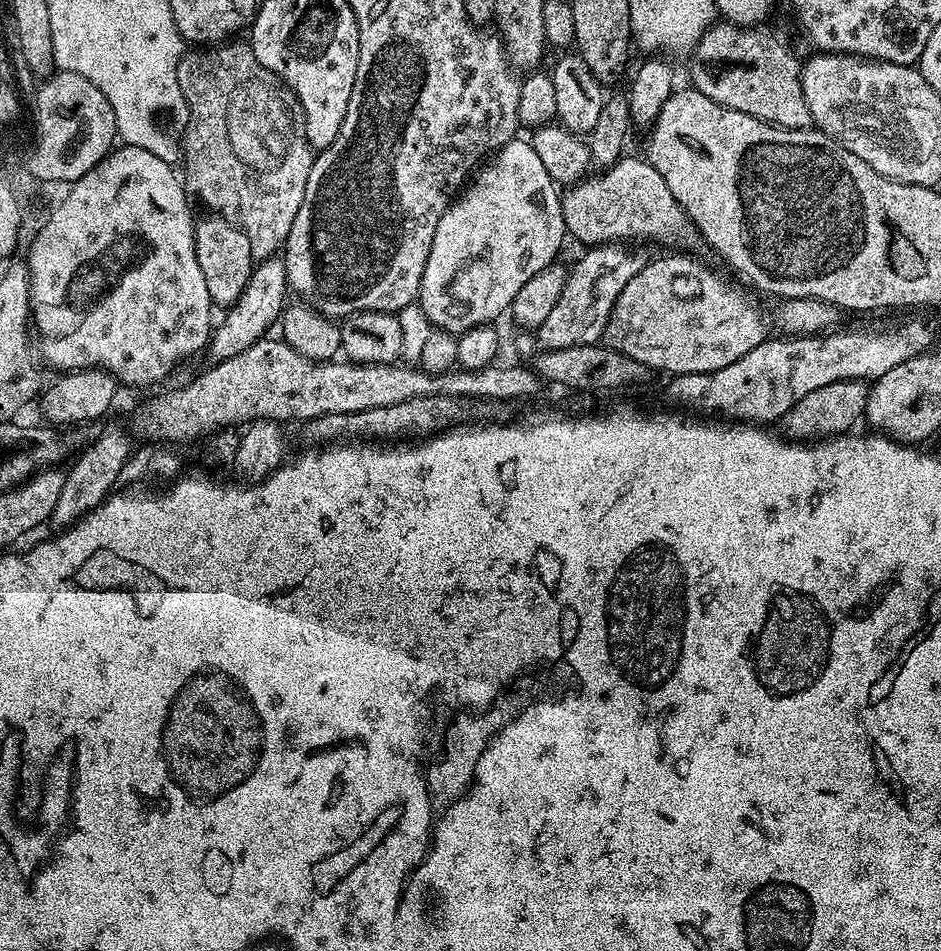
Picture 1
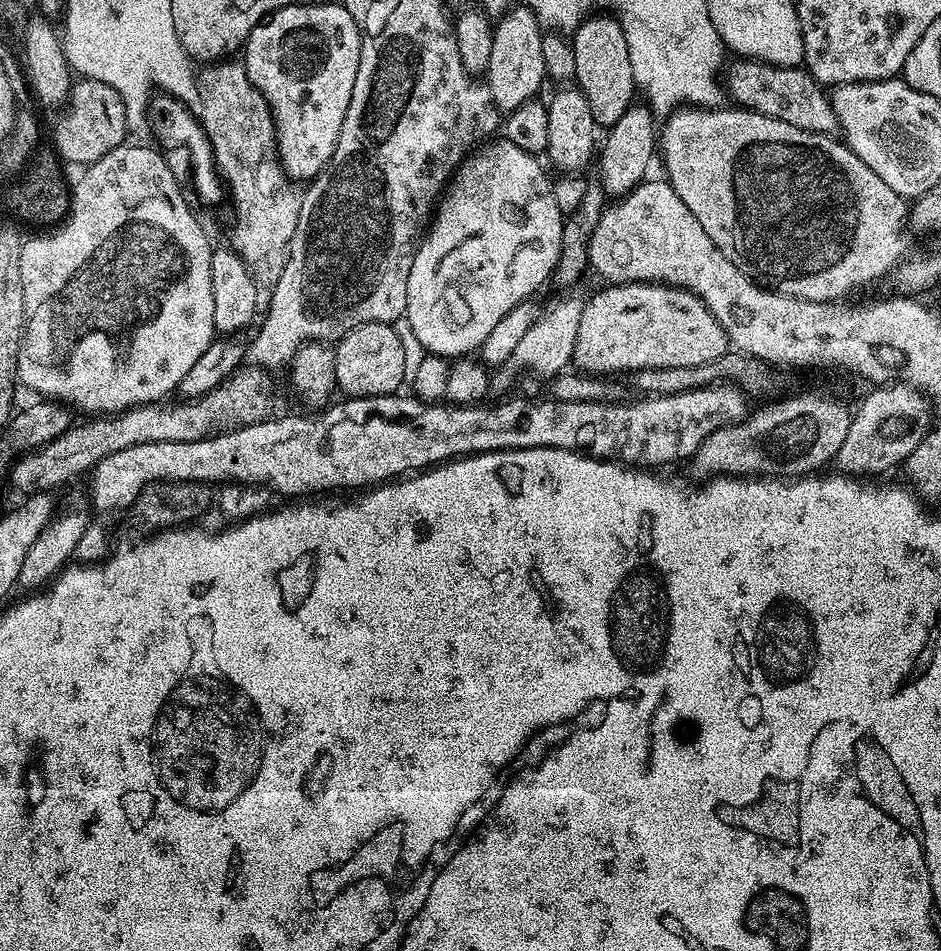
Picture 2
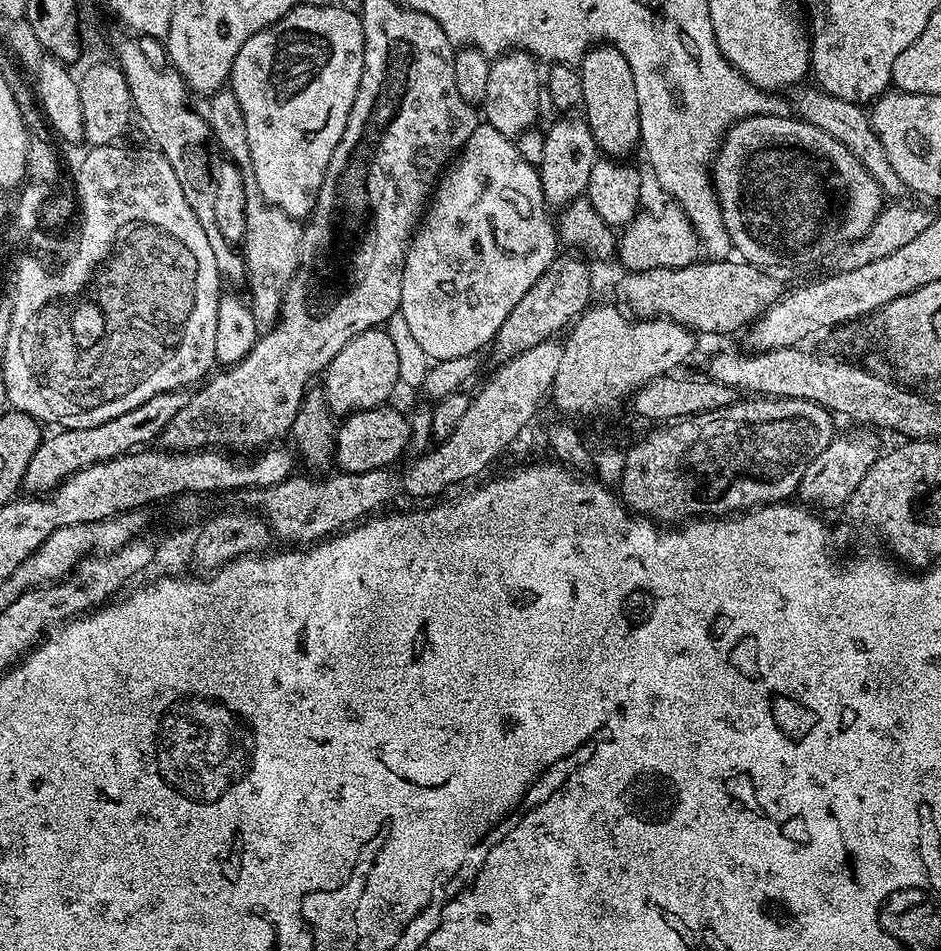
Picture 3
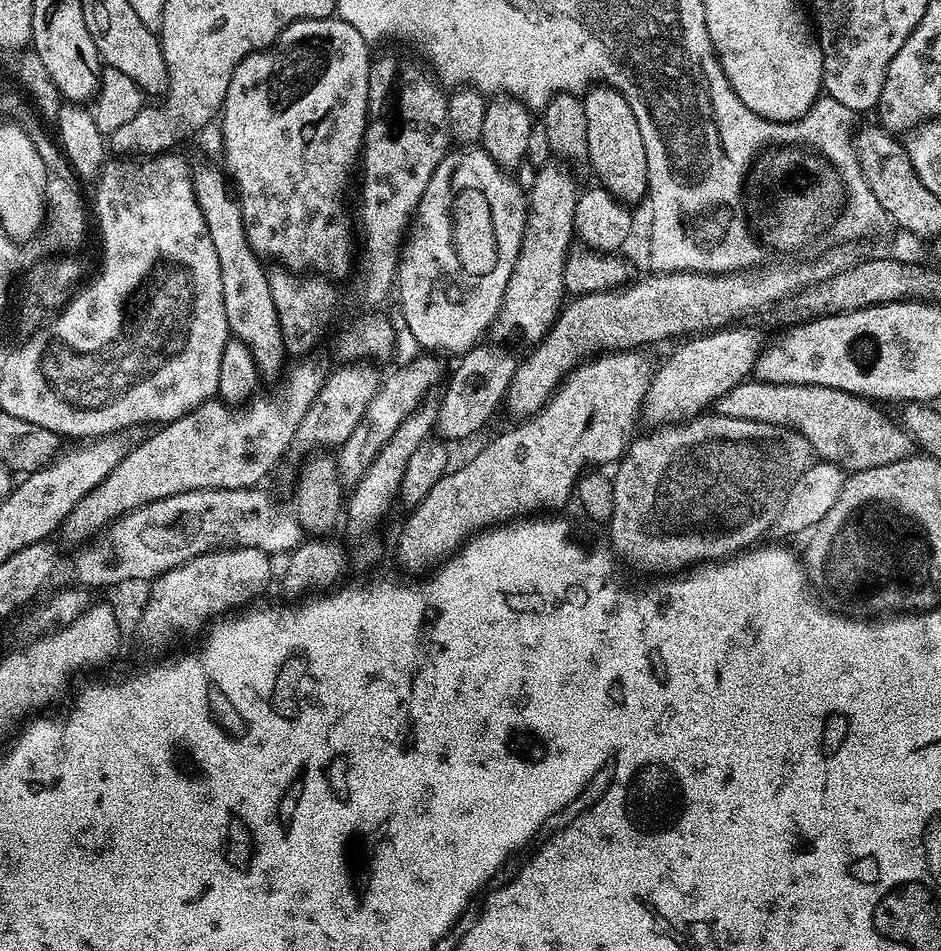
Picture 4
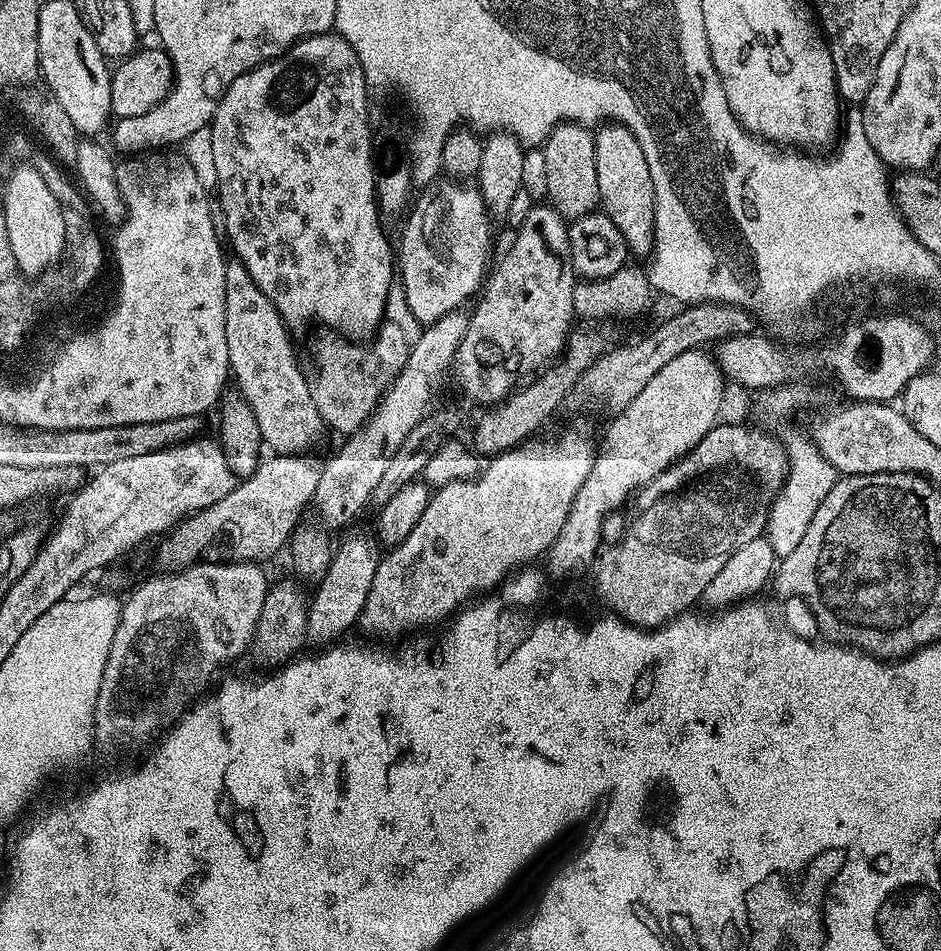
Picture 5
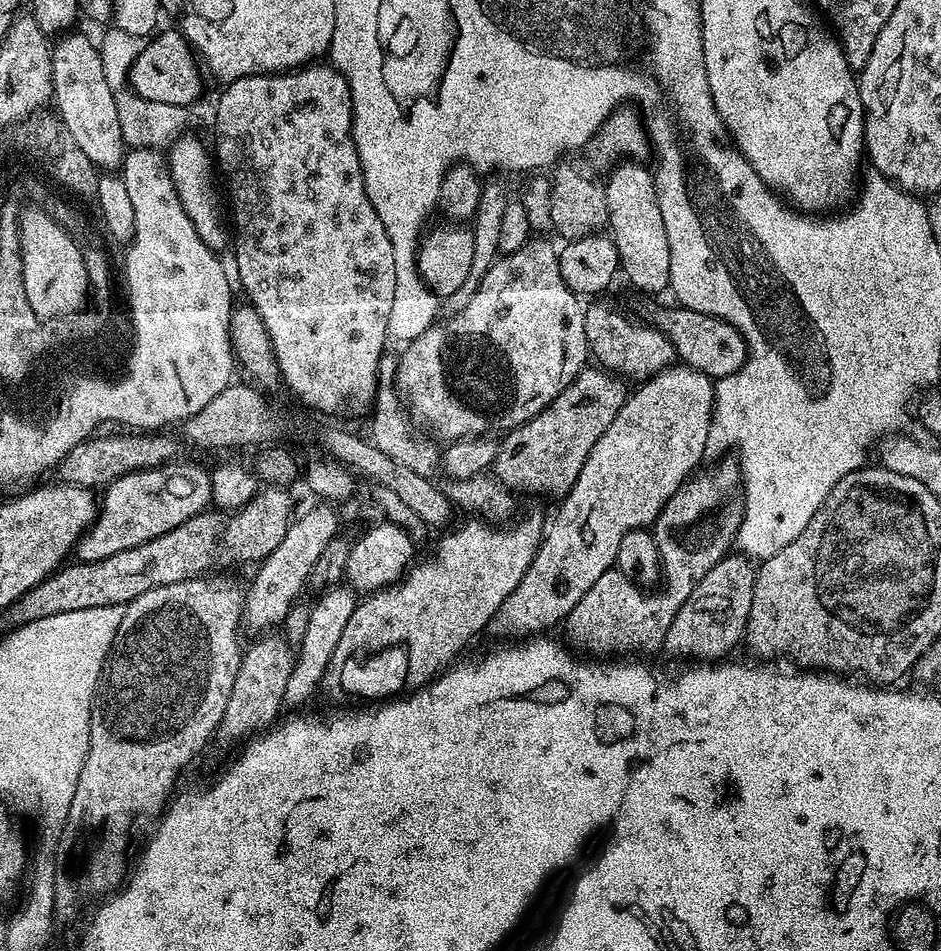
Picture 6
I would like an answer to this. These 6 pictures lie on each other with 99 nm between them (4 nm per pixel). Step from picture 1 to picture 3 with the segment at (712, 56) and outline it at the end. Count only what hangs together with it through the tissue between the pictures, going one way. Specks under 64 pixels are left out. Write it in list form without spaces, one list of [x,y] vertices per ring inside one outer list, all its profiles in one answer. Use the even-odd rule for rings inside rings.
[[[813,88],[802,93],[796,100],[795,112],[805,123],[828,133],[830,137],[846,146],[862,162],[862,166],[876,180],[885,193],[888,192],[892,198],[896,198],[902,192],[902,185],[899,178],[894,174],[892,167],[888,165],[888,160],[884,153],[880,151],[880,145],[876,142],[876,136],[872,132],[872,123],[867,111],[861,105],[854,102],[846,102],[844,99],[834,98],[827,92]]]

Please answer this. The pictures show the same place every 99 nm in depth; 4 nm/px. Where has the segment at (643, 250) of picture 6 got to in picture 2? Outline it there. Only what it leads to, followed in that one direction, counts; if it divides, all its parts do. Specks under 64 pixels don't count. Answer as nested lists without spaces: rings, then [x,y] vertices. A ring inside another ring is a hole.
[[[593,14],[580,23],[570,39],[576,63],[575,83],[590,102],[594,118],[602,126],[618,122],[638,96],[624,27],[611,14]]]

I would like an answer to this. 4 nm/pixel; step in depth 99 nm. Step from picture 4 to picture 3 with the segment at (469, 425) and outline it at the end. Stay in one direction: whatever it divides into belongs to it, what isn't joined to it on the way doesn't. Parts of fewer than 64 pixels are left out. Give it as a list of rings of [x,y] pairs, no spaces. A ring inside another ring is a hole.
[[[572,254],[559,255],[538,280],[522,296],[518,305],[507,315],[492,340],[490,353],[498,364],[503,364],[534,347],[553,339],[562,328],[567,329],[591,303],[592,278],[589,265]]]

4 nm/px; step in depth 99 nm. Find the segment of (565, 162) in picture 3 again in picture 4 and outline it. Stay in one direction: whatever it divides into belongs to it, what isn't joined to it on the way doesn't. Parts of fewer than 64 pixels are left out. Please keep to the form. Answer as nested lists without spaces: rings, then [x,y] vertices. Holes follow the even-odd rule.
[[[549,162],[537,171],[537,181],[534,188],[527,193],[526,196],[526,221],[524,224],[524,237],[522,238],[522,246],[518,254],[518,262],[514,266],[514,270],[510,274],[510,282],[506,286],[506,294],[504,295],[504,305],[500,308],[500,312],[496,315],[496,323],[492,325],[490,332],[491,335],[496,335],[495,338],[500,342],[508,342],[506,340],[525,340],[528,346],[535,346],[548,335],[552,329],[552,324],[555,323],[556,317],[560,314],[560,309],[566,300],[566,293],[564,291],[564,271],[566,270],[566,258],[568,257],[569,248],[574,244],[574,206],[576,205],[576,197],[578,195],[578,187],[576,188],[576,180],[564,168],[565,165],[560,162]]]

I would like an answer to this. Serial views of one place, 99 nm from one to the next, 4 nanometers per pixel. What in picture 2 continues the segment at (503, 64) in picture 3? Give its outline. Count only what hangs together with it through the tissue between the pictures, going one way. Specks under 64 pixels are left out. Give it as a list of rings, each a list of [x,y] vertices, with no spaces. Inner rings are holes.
[[[523,4],[508,9],[499,20],[493,27],[494,43],[487,67],[486,83],[495,104],[507,114],[533,99],[547,79],[541,40],[544,30],[532,9]]]

